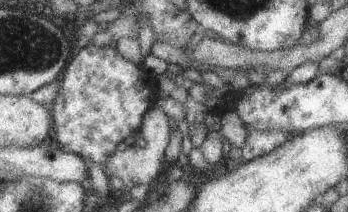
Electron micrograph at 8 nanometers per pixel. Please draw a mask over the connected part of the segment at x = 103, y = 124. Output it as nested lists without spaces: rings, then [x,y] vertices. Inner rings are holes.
[[[89,44],[72,58],[63,78],[65,82],[62,84],[60,97],[52,107],[56,120],[56,138],[67,152],[89,158],[105,168],[113,154],[117,154],[119,144],[125,142],[131,134],[142,130],[148,112],[157,106],[160,99],[156,87],[157,77],[145,65],[127,60],[114,44]]]

